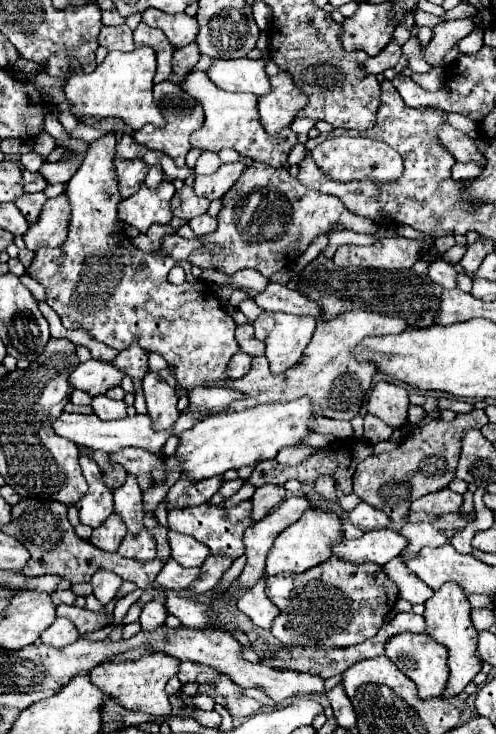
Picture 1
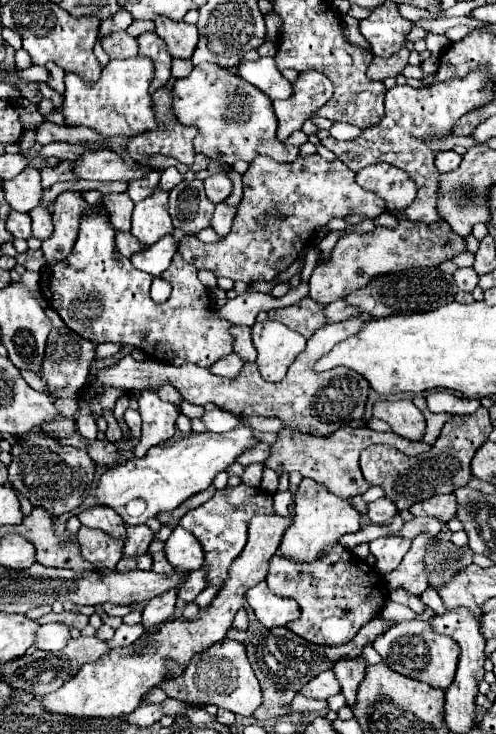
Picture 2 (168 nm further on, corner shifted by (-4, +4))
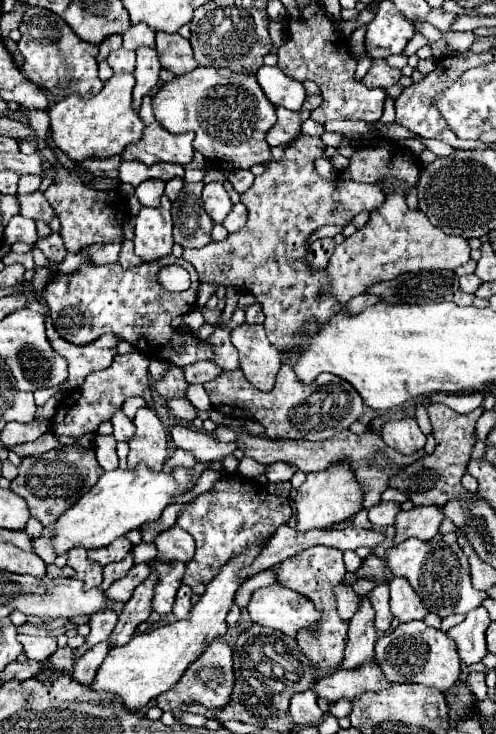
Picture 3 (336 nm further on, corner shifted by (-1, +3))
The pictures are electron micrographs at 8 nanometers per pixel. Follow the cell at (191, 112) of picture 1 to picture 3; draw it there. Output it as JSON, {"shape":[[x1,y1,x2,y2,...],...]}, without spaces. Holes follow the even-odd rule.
{"shape":[[143,97,139,117,145,123,145,133,139,143,127,145,127,149,121,153,121,159,125,161,141,161,145,165,155,165,161,161,179,163,185,165,193,159,193,133,181,133,173,135,167,129,159,125,153,113,153,97]]}

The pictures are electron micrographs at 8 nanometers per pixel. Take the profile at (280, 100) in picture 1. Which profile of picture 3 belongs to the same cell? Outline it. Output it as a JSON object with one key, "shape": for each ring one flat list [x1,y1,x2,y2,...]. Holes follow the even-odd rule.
{"shape":[[321,93,307,95,305,103,299,111,289,111,283,107,277,107,277,123,267,133,267,143,271,147,275,145,287,145,301,133,301,123,311,115,315,107,319,107,323,101]]}

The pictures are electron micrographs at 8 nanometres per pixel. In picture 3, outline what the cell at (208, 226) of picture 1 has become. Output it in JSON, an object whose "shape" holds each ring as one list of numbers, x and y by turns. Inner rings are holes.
{"shape":[[237,203,237,205,233,205,231,213,225,217,223,227,225,227,229,233,237,233,239,229,243,229,245,221,247,221,247,207,245,207,243,203]]}

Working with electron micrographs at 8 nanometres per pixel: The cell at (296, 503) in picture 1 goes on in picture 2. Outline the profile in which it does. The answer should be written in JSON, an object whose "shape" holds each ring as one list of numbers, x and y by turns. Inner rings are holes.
{"shape":[[278,514,254,516,250,520,250,526,248,526,248,542,246,542,244,550,230,564,228,576,226,576,218,596,206,608,200,608,198,616,194,616,190,620,176,618,176,620,170,620,170,622,162,624,160,630,154,632,152,642,148,644,148,648,142,654,136,654,134,652,136,648,132,644,132,646,126,646,126,648,114,648,112,652,102,656,100,660,84,664,70,682,66,682,56,692,44,696,46,710,56,712,56,714,76,716,76,718,78,716,118,718,118,716,124,716,124,714,128,716,130,712,134,712,140,706,146,692,168,678,166,660,174,660,184,670,186,664,190,662,190,658,196,652,202,652,202,650,210,648,214,642,218,642,226,636,228,628,232,626,234,614,244,604,246,590,252,584,258,584,266,578,268,562,276,554,276,550,280,546,280,540,284,536,284,530,288,528,290,522,292,522,292,518,282,518]]}

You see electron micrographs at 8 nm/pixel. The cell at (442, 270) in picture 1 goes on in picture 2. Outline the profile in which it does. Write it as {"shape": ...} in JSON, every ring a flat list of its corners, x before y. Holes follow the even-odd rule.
{"shape":[[458,268,454,272,454,280,456,280,456,286,464,292,472,292,476,286,478,286,478,274,472,270,472,268]]}

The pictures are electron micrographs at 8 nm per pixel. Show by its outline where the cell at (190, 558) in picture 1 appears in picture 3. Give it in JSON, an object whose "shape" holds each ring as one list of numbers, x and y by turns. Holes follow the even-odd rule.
{"shape":[[173,525,171,529,163,531,157,539,155,539,155,545,157,545,157,559,159,561,191,561,191,557,195,555,195,541,193,537,181,529,179,525]]}

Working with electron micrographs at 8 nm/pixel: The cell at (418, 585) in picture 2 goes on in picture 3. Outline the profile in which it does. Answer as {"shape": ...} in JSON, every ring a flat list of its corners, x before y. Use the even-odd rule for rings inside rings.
{"shape":[[393,577,388,585,390,610,401,623,423,619,427,615,427,609,423,607,421,599,417,597,415,589,411,589,411,583,405,577]]}

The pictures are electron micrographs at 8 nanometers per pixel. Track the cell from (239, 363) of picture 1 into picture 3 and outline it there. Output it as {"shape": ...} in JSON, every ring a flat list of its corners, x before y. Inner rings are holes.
{"shape":[[199,361,195,365,187,365,183,371,189,383,207,383,223,373,223,369,219,369,219,365,215,365,213,361]]}

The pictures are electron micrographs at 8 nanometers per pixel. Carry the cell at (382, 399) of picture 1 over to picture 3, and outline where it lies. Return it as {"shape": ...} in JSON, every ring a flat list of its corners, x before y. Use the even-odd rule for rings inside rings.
{"shape":[[411,415,385,421,381,429,381,437,389,447,397,449,399,453,415,453,417,449,425,447,425,435,419,429,415,417]]}

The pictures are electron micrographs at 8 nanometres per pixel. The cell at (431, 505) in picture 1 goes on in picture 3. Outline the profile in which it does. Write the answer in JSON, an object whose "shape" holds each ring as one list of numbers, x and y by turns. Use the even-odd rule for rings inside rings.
{"shape":[[421,505,409,511,399,511,397,515,397,533,395,543,405,541,407,537,417,537,421,541,429,541,439,533,441,521,445,519,441,505]]}

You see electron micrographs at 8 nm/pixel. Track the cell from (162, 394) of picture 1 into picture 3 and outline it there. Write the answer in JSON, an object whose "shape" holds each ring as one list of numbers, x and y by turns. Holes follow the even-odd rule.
{"shape":[[141,407,133,419,137,431,129,441,129,467,137,463,147,463,151,469,161,469,167,457,169,445,169,429,161,421,161,417,151,407]]}

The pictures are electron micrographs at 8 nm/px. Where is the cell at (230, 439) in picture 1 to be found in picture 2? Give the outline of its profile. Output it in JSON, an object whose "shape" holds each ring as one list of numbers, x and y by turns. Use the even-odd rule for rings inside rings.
{"shape":[[236,426,224,434,204,432,182,438,172,446,164,444,150,448,146,456,122,460,102,474,96,490,96,504,114,508,114,512,130,526,144,524,148,518,174,510,190,496,206,490,218,472,226,470,232,462,236,462,238,454,254,444,256,440,252,438,252,430]]}

